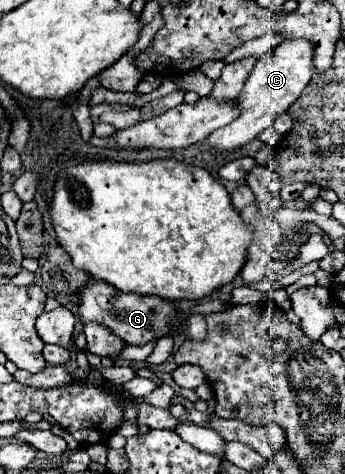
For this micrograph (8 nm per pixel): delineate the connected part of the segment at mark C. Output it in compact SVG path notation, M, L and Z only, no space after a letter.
M285 39L277 47L273 47L269 53L259 57L241 95L237 97L241 115L227 127L221 127L215 133L211 133L207 137L207 143L213 149L233 151L249 143L251 139L255 139L267 127L271 127L275 117L287 111L297 101L301 91L309 85L313 77L313 51L315 47L307 39Z

